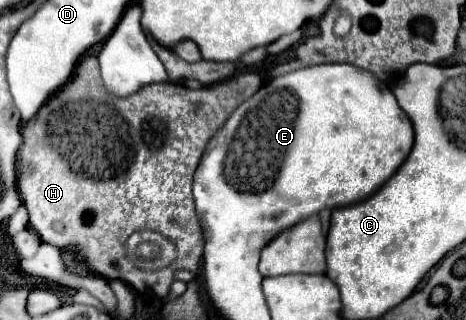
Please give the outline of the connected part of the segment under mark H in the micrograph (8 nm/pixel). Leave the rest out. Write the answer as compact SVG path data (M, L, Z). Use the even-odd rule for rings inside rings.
M90 55L82 59L74 77L40 107L36 117L32 117L22 131L24 143L18 149L20 171L16 187L22 201L26 201L30 225L36 229L42 241L56 245L58 249L72 249L80 253L82 259L106 279L120 279L136 293L154 291L158 297L168 297L172 275L178 269L196 273L204 251L202 227L198 223L192 197L192 175L198 167L198 161L210 137L226 123L232 111L252 97L260 87L262 77L258 73L242 71L222 83L202 89L188 89L180 83L168 81L152 83L142 87L136 95L120 99L104 93L96 57ZM144 241L156 243L160 253L174 253L176 261L170 261L172 265L162 271L136 269L126 257L126 249L128 253L134 253L134 249Z

